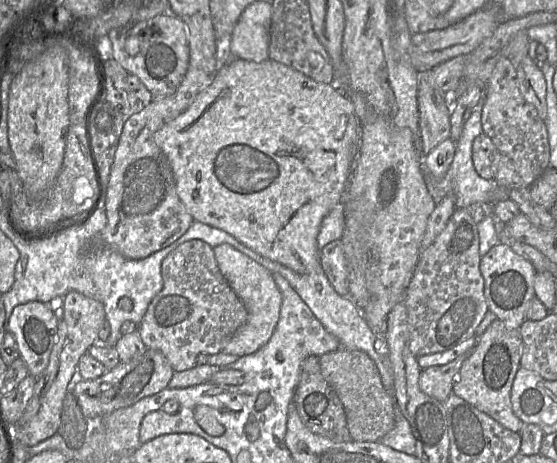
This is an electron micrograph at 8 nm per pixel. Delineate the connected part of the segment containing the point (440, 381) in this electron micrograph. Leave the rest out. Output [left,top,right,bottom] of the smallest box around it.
[419,353,469,402]

